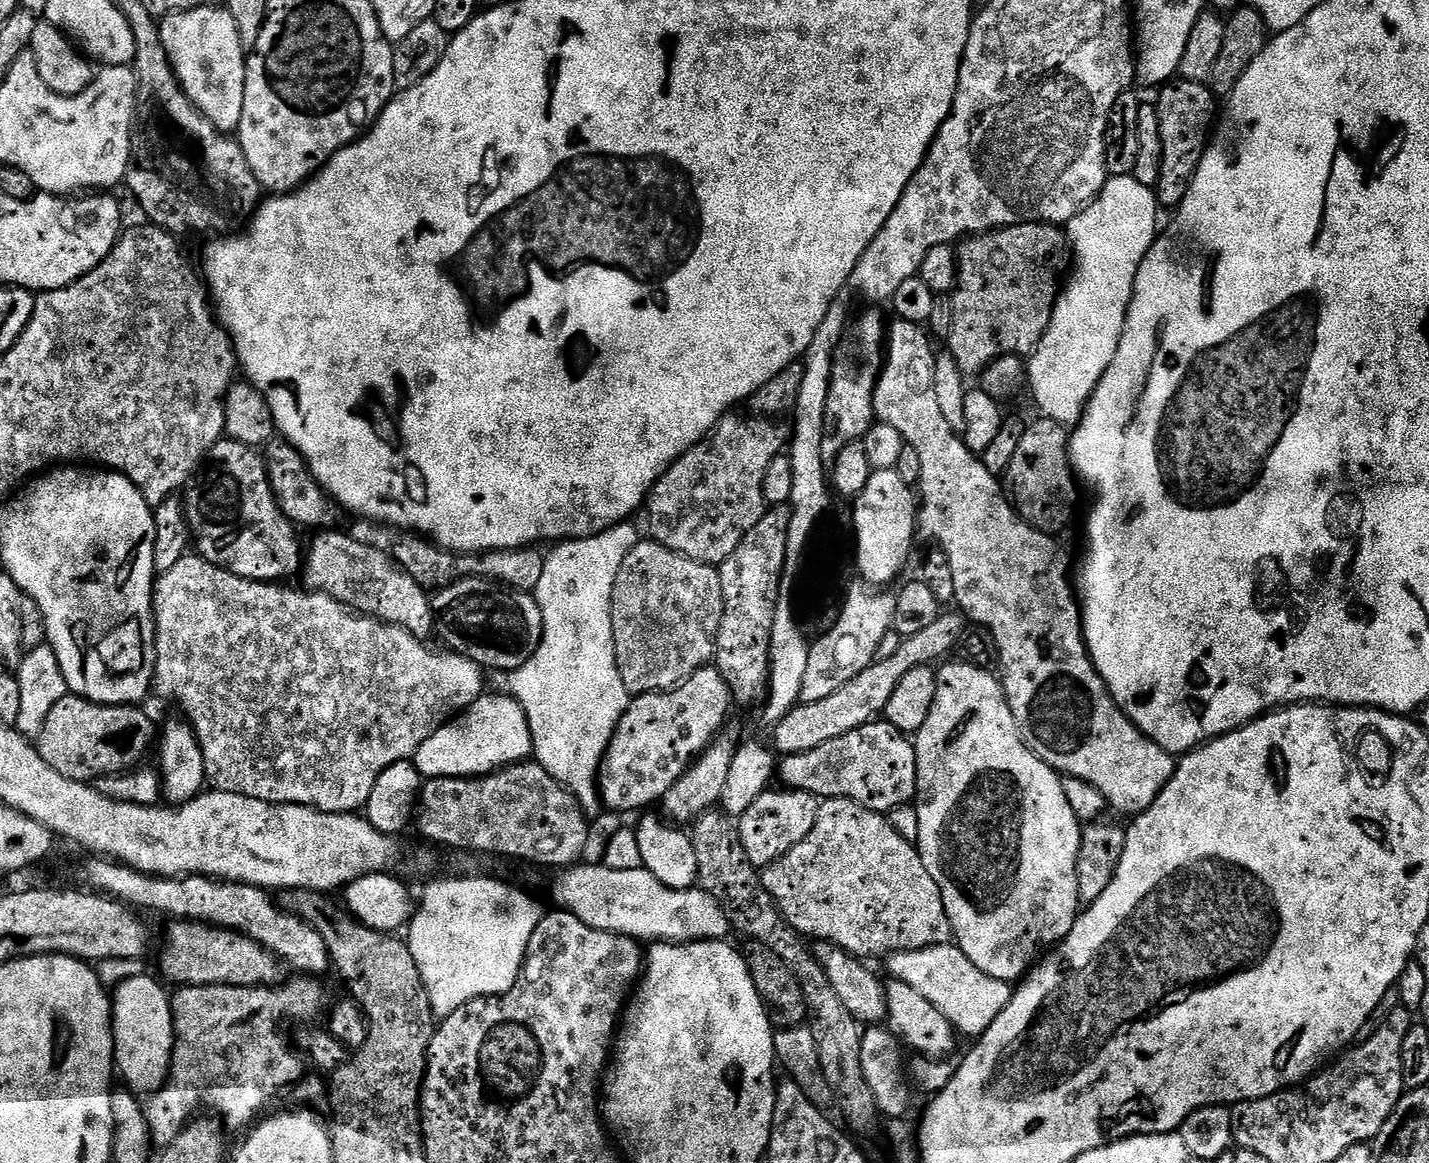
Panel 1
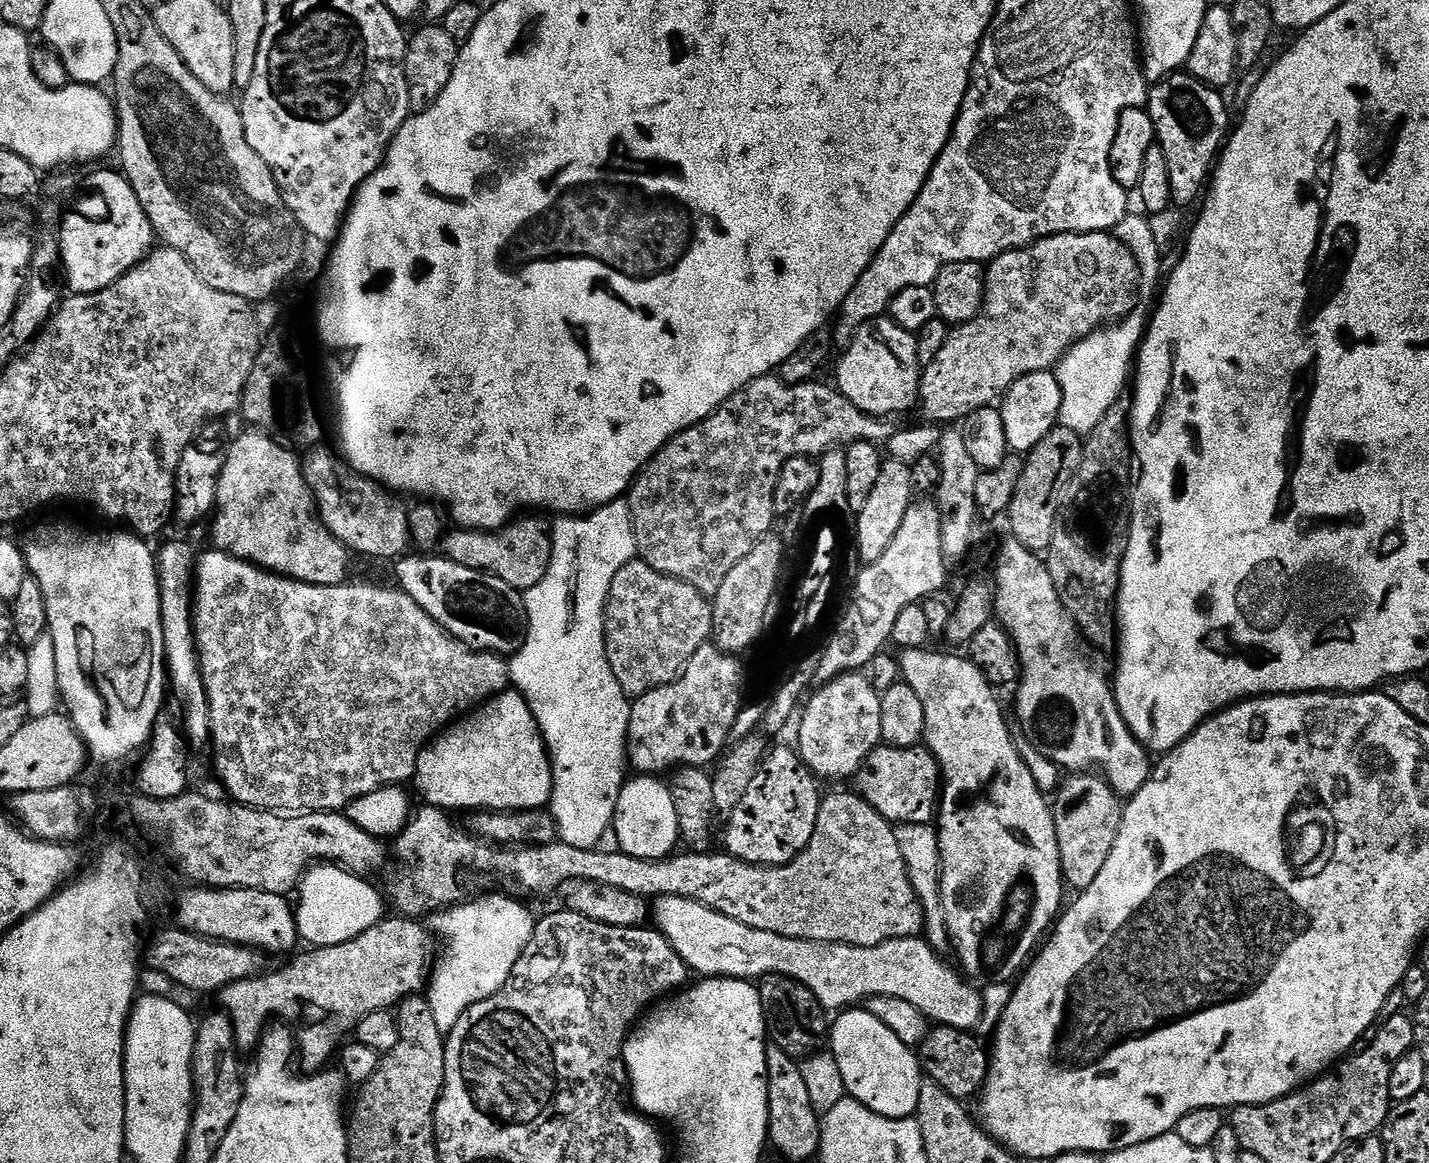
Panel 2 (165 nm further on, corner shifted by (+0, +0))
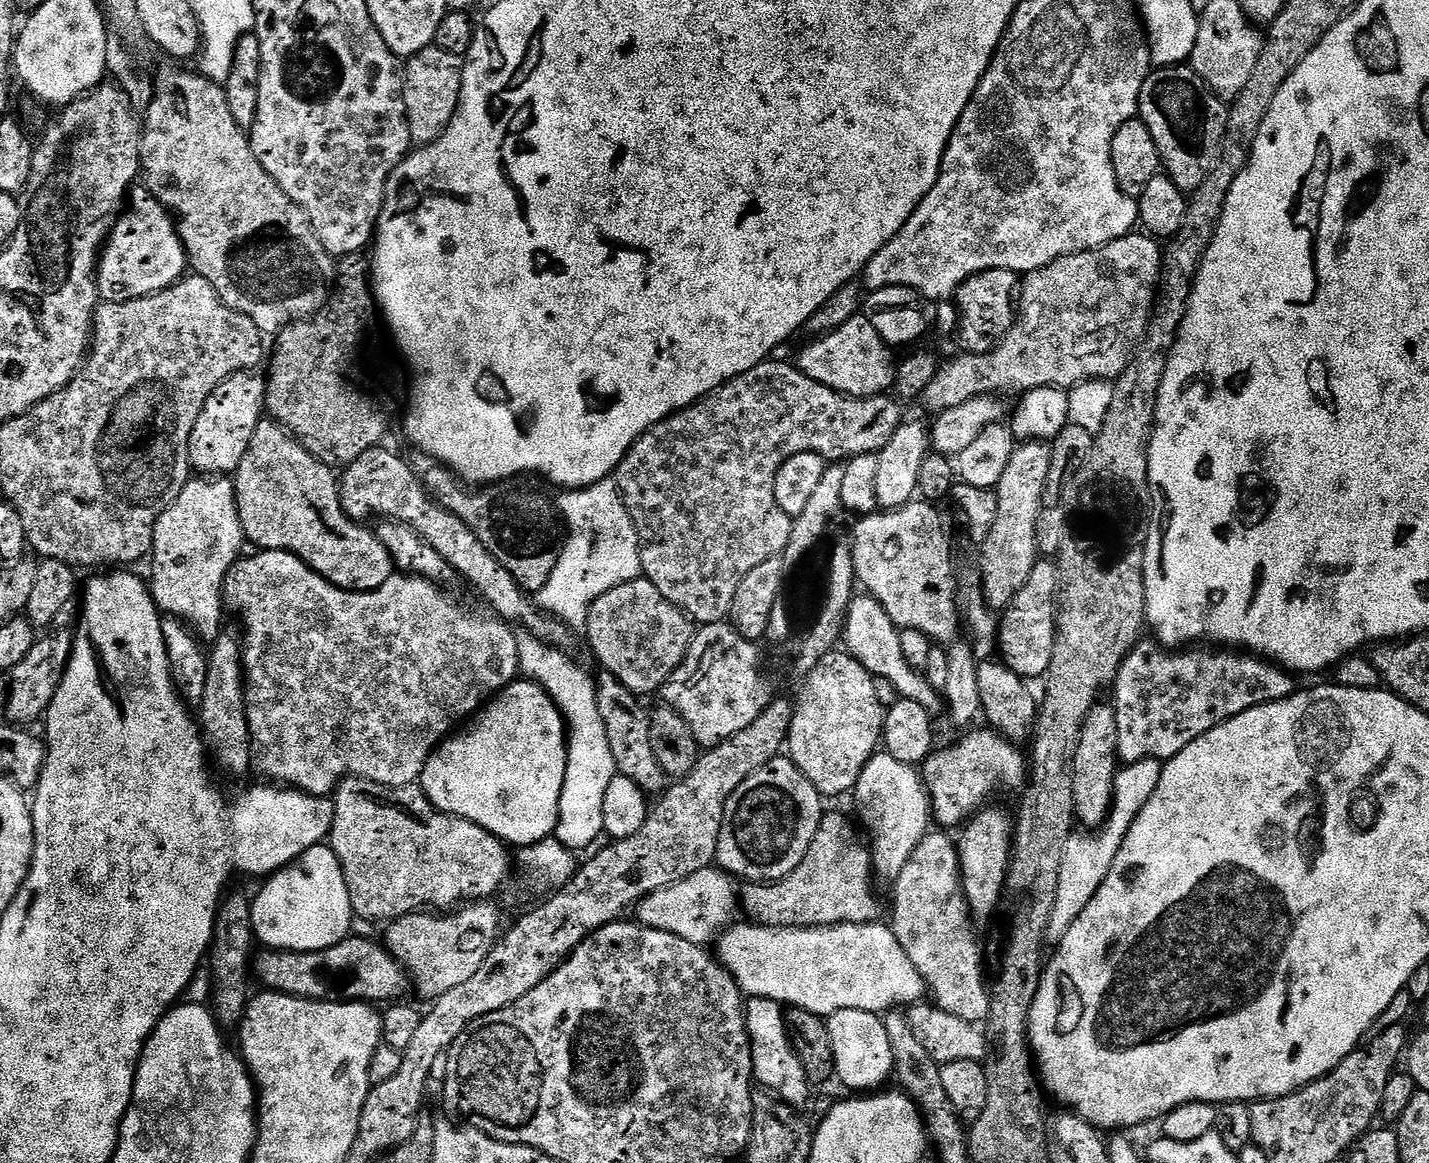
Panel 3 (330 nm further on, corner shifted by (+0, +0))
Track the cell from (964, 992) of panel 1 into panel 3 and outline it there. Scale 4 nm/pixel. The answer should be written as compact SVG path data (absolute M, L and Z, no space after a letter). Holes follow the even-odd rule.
M752 922L740 923L733 923L719 937L718 959L738 982L745 997L770 998L825 1018L833 1016L838 1010L866 1010L883 1014L901 1006L919 1004L925 999L925 982L918 970L914 970L914 962L906 958L906 950L902 950L887 923L835 924L829 928L765 928Z

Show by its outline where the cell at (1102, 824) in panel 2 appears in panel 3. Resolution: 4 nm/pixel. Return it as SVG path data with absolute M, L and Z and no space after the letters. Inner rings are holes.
M1097 702L1086 714L1086 720L1082 722L1082 728L1078 734L1074 758L1072 759L1072 806L1077 821L1084 823L1083 827L1095 830L1104 823L1105 816L1112 806L1112 791L1114 790L1114 778L1118 771L1118 757L1116 755L1116 710L1111 703Z

